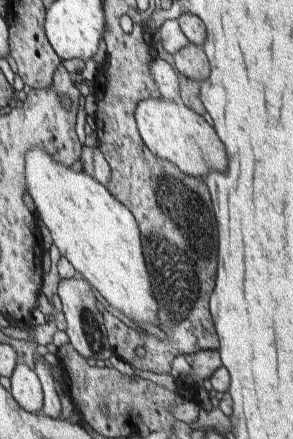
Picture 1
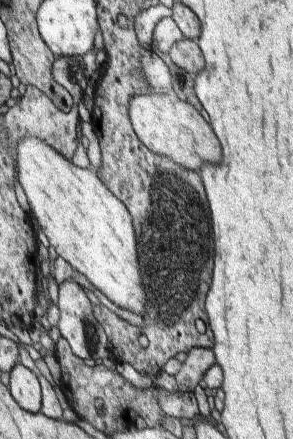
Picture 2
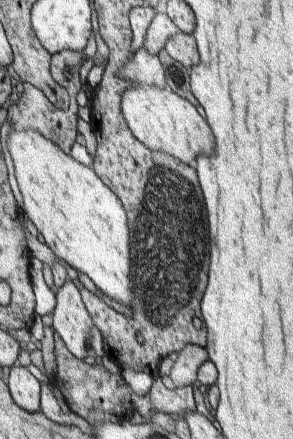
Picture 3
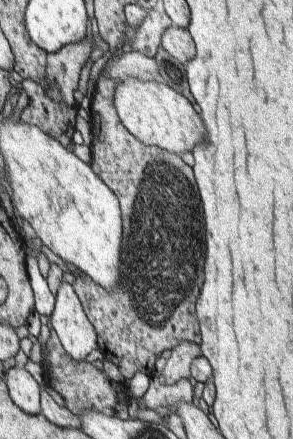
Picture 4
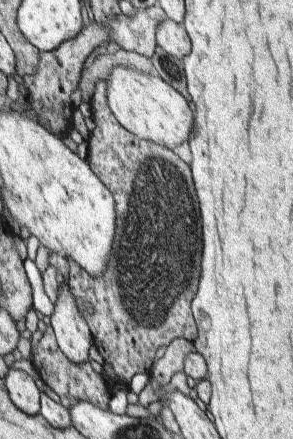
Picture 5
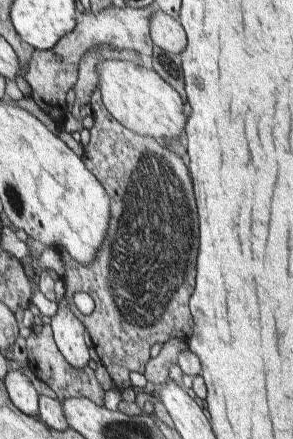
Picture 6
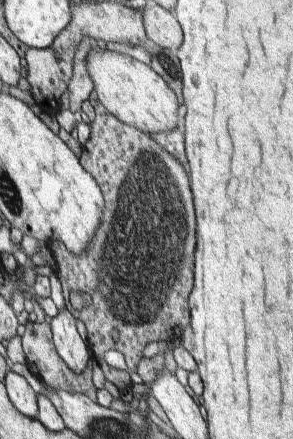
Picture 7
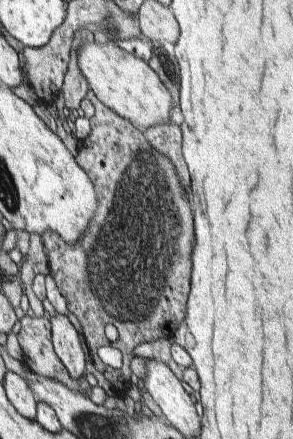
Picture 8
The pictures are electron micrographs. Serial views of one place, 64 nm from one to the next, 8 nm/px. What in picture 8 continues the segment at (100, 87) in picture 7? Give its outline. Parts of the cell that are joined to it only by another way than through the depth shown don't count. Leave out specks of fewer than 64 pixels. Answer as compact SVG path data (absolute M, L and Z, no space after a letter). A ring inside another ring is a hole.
M85 40L77 48L77 66L81 74L85 76L89 90L103 102L107 108L115 110L121 118L129 120L137 130L147 130L159 124L167 124L171 102L171 92L163 86L163 82L157 78L157 74L149 68L149 64L123 48L119 48L115 42L99 44L95 40Z

